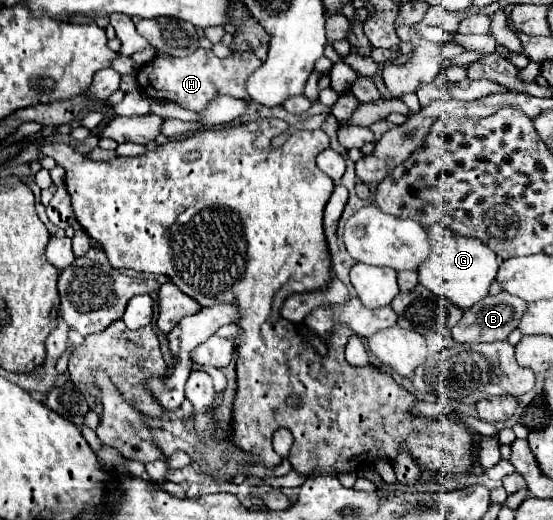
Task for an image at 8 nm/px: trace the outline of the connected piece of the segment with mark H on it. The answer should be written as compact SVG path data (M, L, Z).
M197 48L193 54L185 58L163 58L155 56L149 64L145 64L139 74L141 90L153 100L167 100L175 102L187 110L203 110L211 100L217 96L233 96L233 98L247 98L243 92L243 84L251 72L255 72L263 62L253 52L235 52L227 58L217 58L213 50Z

